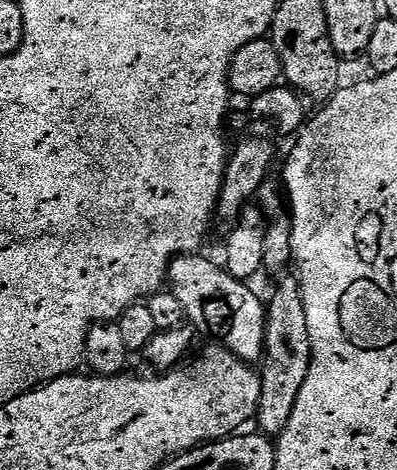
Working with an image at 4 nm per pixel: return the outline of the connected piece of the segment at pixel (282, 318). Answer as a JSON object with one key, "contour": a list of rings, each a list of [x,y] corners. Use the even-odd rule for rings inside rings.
{"contour":[[[282,284],[282,289],[273,298],[268,298],[267,301],[265,356],[259,369],[261,374],[261,398],[259,399],[259,407],[255,418],[255,425],[258,425],[256,428],[265,435],[280,435],[287,427],[287,423],[291,419],[291,411],[295,411],[299,391],[303,391],[303,383],[307,383],[307,375],[313,362],[315,346],[311,343],[311,331],[307,327],[307,311],[301,298],[301,290],[296,284],[287,284]]]}

